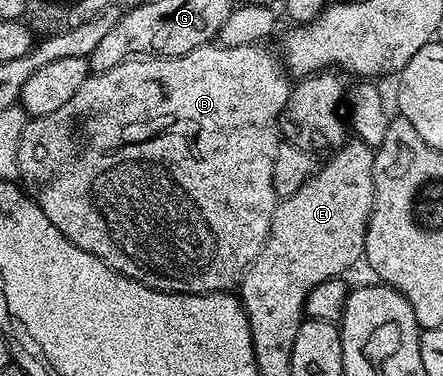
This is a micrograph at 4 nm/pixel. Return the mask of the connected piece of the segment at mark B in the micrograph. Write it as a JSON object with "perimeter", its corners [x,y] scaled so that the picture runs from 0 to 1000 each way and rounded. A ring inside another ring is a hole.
{"perimeter":[[[573,114],[537,120],[535,125],[472,120],[438,130],[418,146],[287,157],[266,173],[257,173],[257,184],[201,197],[196,215],[185,226],[185,237],[176,237],[176,247],[167,247],[167,258],[158,258],[158,269],[149,269],[149,279],[140,279],[140,290],[122,290],[122,301],[104,301],[104,311],[65,314],[63,327],[54,335],[54,351],[41,386],[43,484],[50,489],[52,505],[72,521],[72,532],[95,556],[95,566],[104,566],[104,577],[113,577],[113,588],[122,588],[122,598],[133,614],[167,652],[176,652],[176,662],[194,662],[203,673],[212,673],[212,684],[239,694],[239,705],[248,705],[248,715],[257,715],[321,758],[345,763],[359,774],[406,774],[415,785],[463,785],[485,774],[521,777],[551,739],[553,721],[582,684],[582,673],[591,673],[591,652],[600,652],[600,630],[609,620],[609,588],[619,577],[619,556],[628,537],[619,513],[619,407],[628,407],[628,386],[637,378],[632,309],[641,301],[641,282],[650,266],[650,250],[659,242],[661,223],[655,218],[655,202],[639,165],[625,149],[621,157],[600,128],[603,122]]]}

